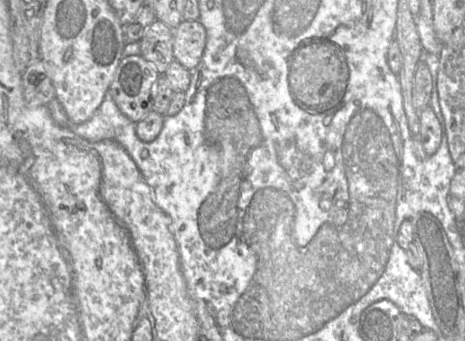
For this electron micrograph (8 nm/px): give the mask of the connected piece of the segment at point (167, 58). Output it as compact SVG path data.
M155 20L145 30L140 39L141 56L149 62L160 75L163 75L173 62L174 30L159 20Z

